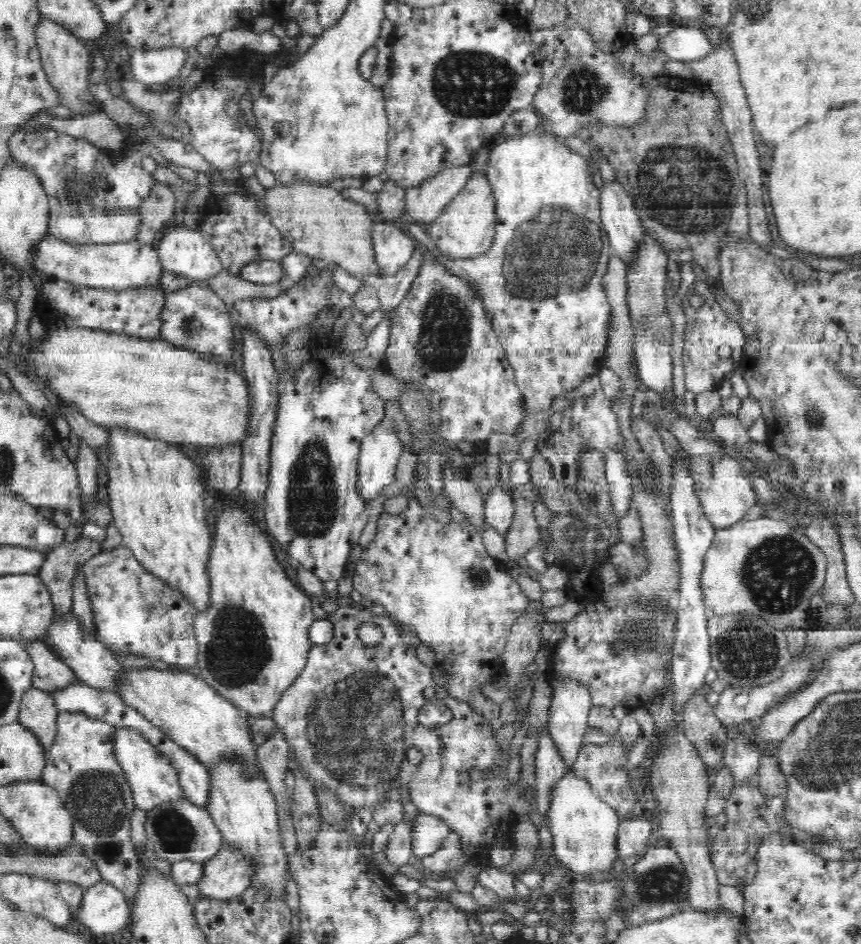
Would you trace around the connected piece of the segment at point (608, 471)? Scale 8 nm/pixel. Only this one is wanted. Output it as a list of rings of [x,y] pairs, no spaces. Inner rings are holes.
[[[608,452],[605,463],[605,477],[610,495],[609,514],[613,520],[620,520],[630,510],[635,492],[634,480],[629,474],[627,461],[615,452]]]

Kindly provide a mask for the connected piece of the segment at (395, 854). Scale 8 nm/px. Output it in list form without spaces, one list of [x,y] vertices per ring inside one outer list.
[[[414,804],[412,816],[408,820],[400,821],[394,825],[394,832],[390,836],[386,855],[391,864],[400,867],[408,864],[410,858],[414,856],[413,843],[416,833],[416,824],[425,812],[420,805]]]

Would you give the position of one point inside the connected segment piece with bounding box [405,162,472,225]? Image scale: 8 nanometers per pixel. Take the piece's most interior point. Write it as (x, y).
(423, 203)

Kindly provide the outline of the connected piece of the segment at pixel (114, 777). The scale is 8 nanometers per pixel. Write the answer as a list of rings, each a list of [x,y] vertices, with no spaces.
[[[60,711],[57,716],[57,729],[52,744],[45,752],[45,763],[40,780],[56,789],[64,806],[71,813],[75,830],[74,842],[85,850],[99,865],[104,882],[112,882],[126,896],[130,911],[137,908],[140,888],[144,886],[145,872],[140,856],[134,853],[129,843],[131,818],[137,806],[126,773],[115,753],[116,732],[119,729],[108,721],[86,716],[81,712]]]

